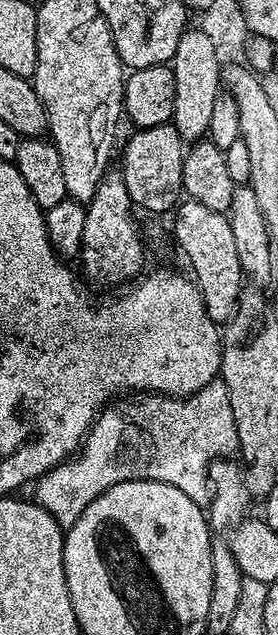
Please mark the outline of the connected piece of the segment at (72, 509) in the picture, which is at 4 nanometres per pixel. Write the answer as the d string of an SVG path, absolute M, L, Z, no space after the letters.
M214 380L198 392L189 394L187 398L170 398L154 393L137 398L140 398L137 402L124 400L101 410L79 453L71 461L61 462L59 466L47 470L41 478L36 479L34 501L50 516L54 516L61 530L69 530L78 520L78 516L82 516L82 512L86 512L86 508L94 500L98 500L102 492L106 492L106 488L114 488L114 484L130 480L154 480L174 484L174 488L186 492L186 496L190 496L190 500L197 502L201 508L207 507L210 494L206 489L206 479L209 477L210 467L217 460L223 459L228 449L236 446L236 428L230 412L230 396L226 392L226 384Z

